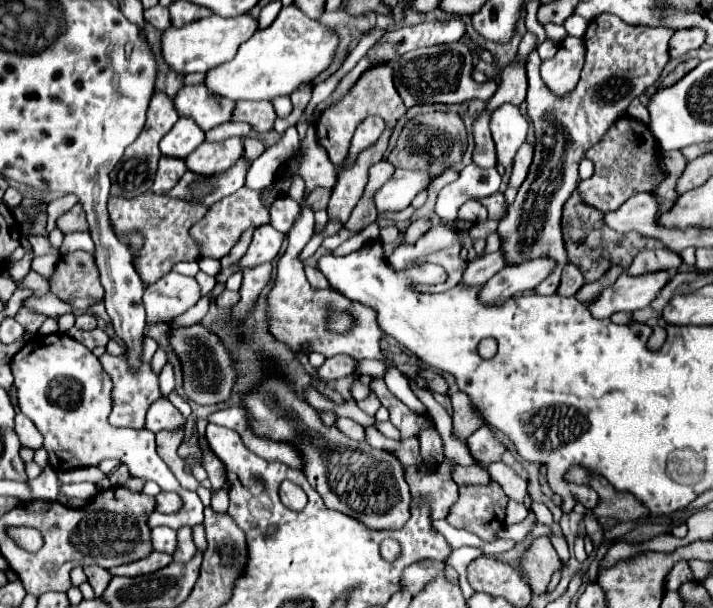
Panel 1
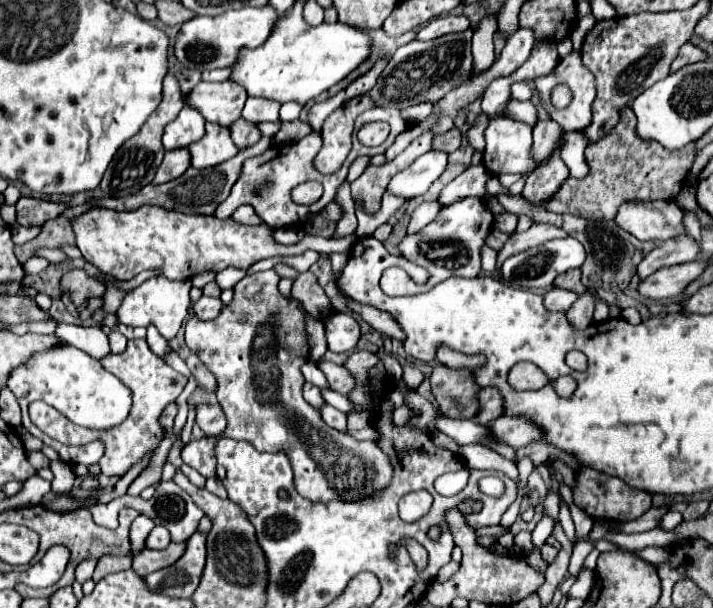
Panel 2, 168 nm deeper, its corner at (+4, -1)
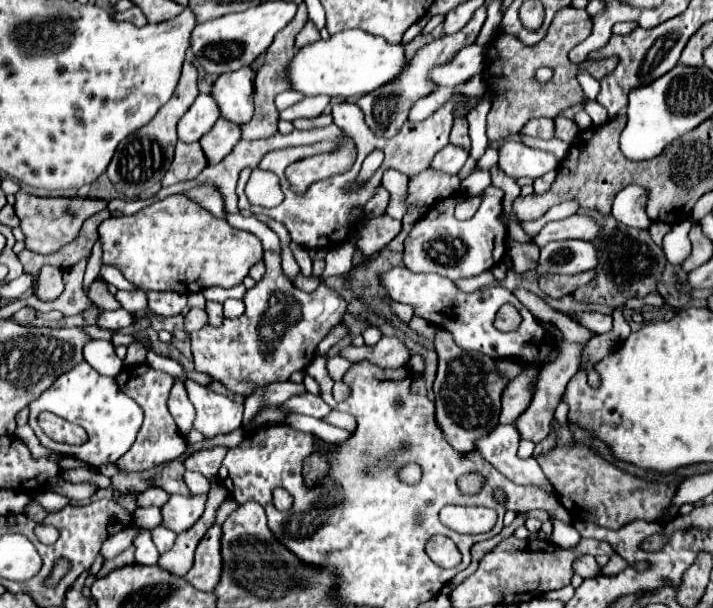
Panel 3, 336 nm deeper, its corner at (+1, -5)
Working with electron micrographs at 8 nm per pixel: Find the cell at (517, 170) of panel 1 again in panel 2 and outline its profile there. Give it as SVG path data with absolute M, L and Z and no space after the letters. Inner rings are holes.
M541 120L533 128L533 156L541 160L549 158L555 146L559 144L563 132L565 130L555 120Z

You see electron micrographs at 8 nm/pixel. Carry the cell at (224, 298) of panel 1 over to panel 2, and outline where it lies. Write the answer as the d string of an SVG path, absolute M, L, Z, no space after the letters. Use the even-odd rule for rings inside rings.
M203 296L199 298L195 304L193 304L193 314L199 318L199 320L213 320L217 318L217 314L221 312L223 308L223 302L219 298L209 298L209 296Z

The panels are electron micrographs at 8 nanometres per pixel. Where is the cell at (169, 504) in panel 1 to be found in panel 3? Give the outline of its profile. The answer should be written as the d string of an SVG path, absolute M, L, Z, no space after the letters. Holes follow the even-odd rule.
M172 494L170 500L160 508L162 524L178 534L190 530L204 514L204 502L206 502L204 494L202 496Z

